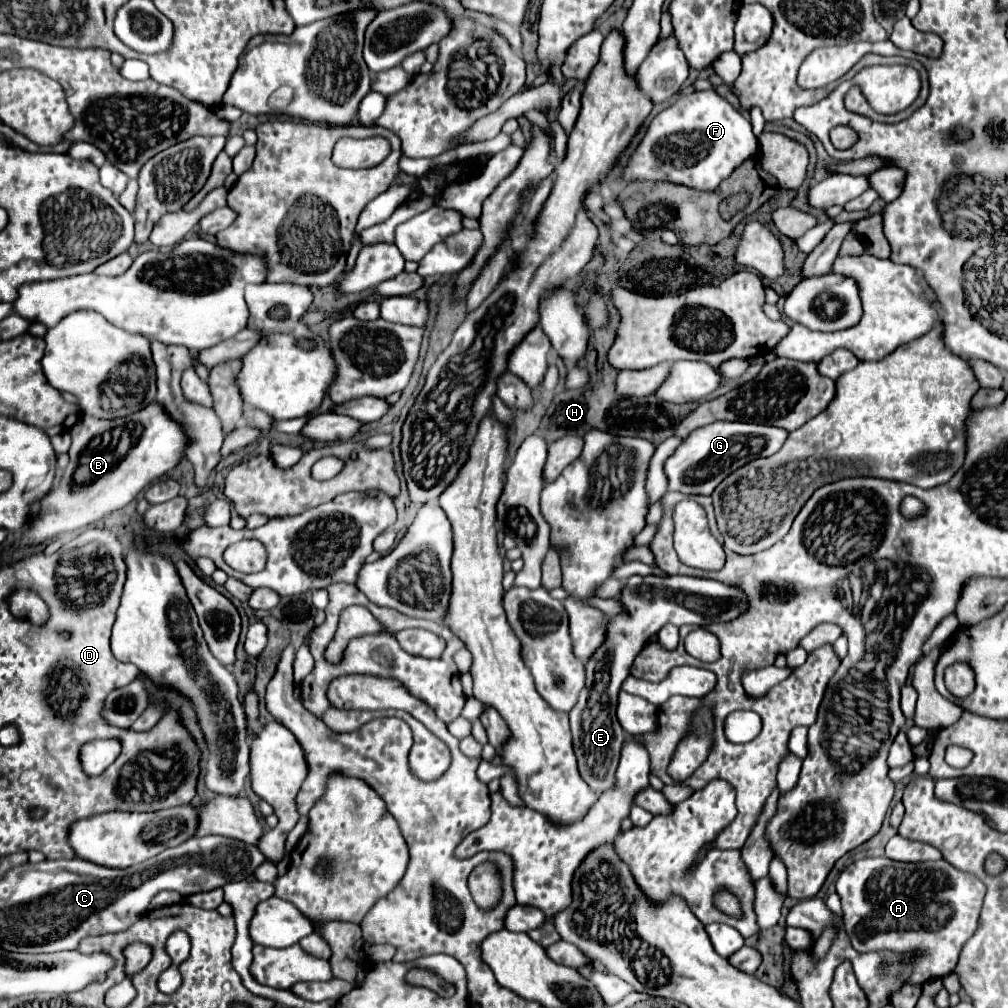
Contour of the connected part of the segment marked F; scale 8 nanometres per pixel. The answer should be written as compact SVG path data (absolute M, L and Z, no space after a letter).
M714 90L704 92L692 92L690 96L682 96L676 102L672 102L668 108L658 112L648 128L644 130L644 136L630 156L628 164L622 170L624 184L630 184L634 180L652 180L652 182L672 182L682 184L694 190L716 190L722 180L726 180L744 160L754 158L758 154L758 140L752 134L750 122L722 96L718 96Z

